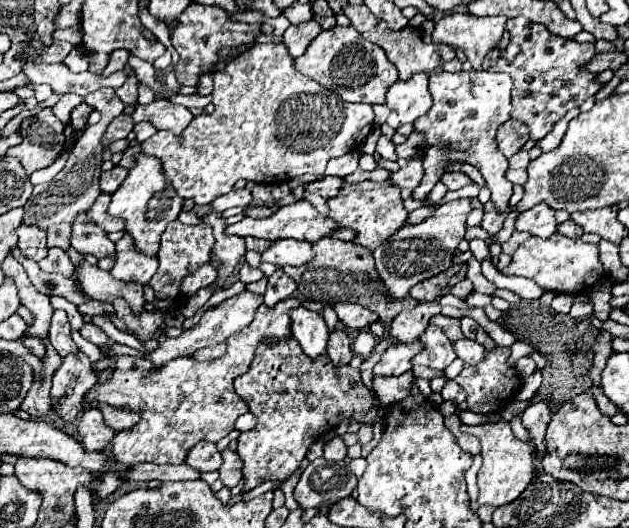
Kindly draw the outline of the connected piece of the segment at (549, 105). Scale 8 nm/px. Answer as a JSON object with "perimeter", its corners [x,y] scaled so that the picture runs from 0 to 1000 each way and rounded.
{"perimeter":[[[833,30],[808,34],[804,57],[811,80],[798,95],[779,95],[769,110],[766,129],[776,136],[804,136],[814,148],[814,223],[833,231],[843,242],[846,265],[862,265],[878,239],[909,205],[944,182],[957,159],[948,155],[948,140],[932,136],[925,125],[941,117],[948,91],[944,83],[922,83],[878,68],[862,45],[849,45]]]}

